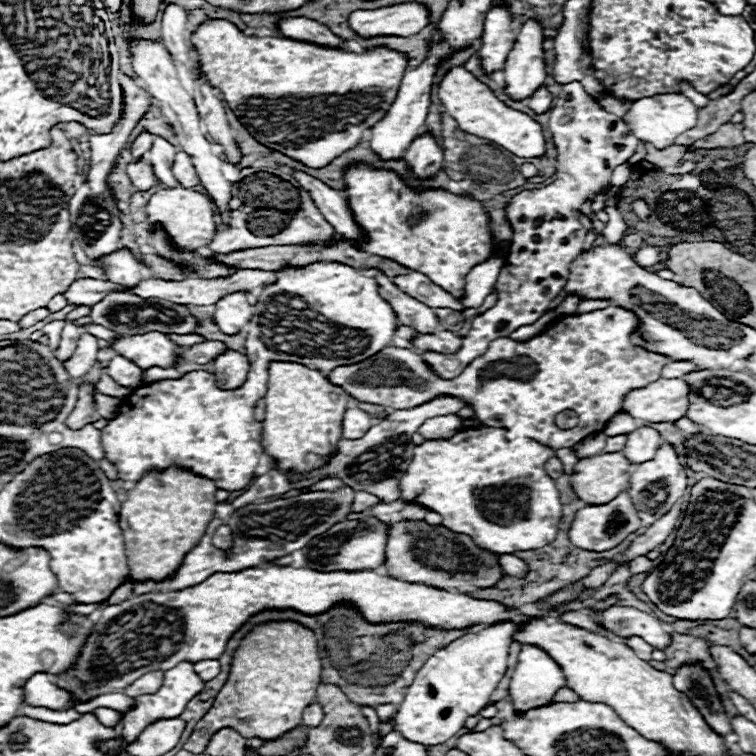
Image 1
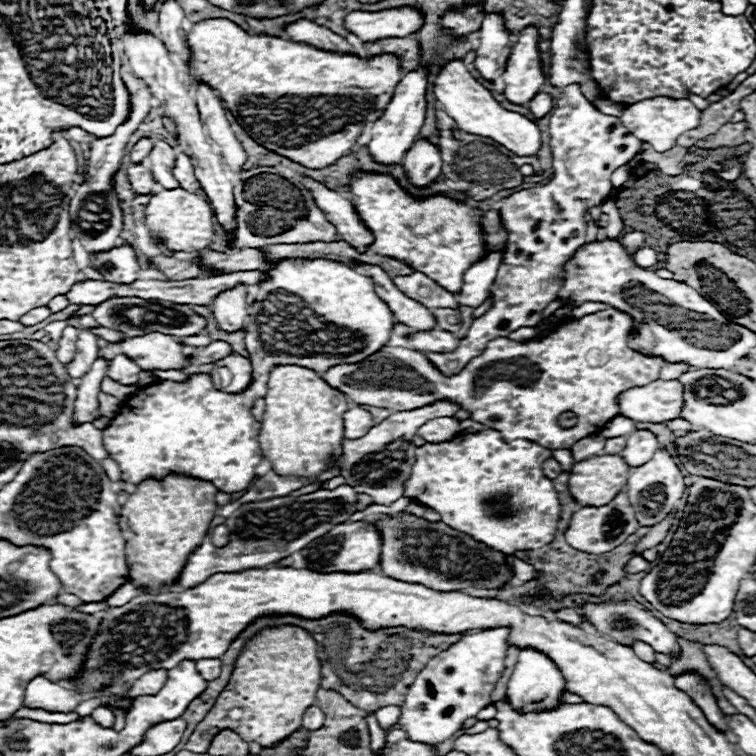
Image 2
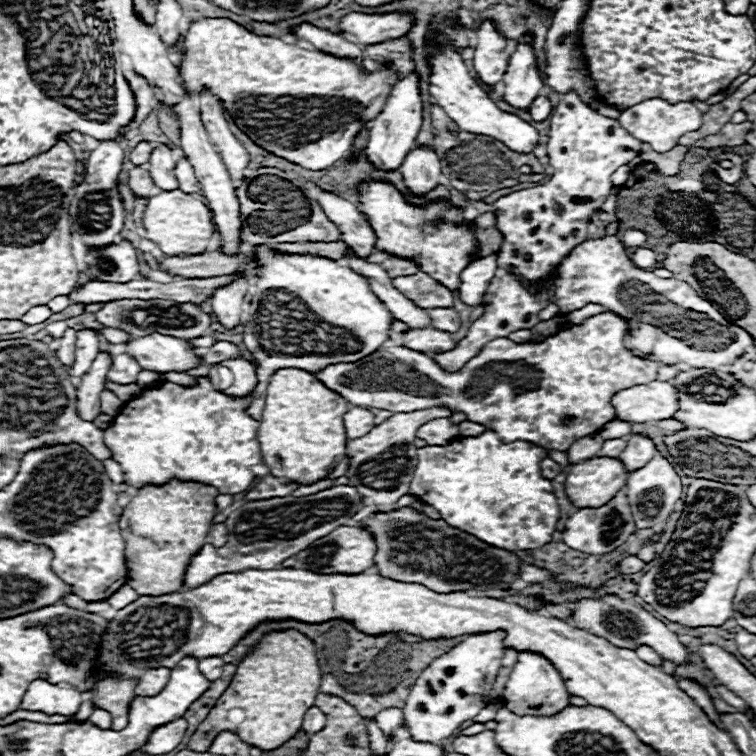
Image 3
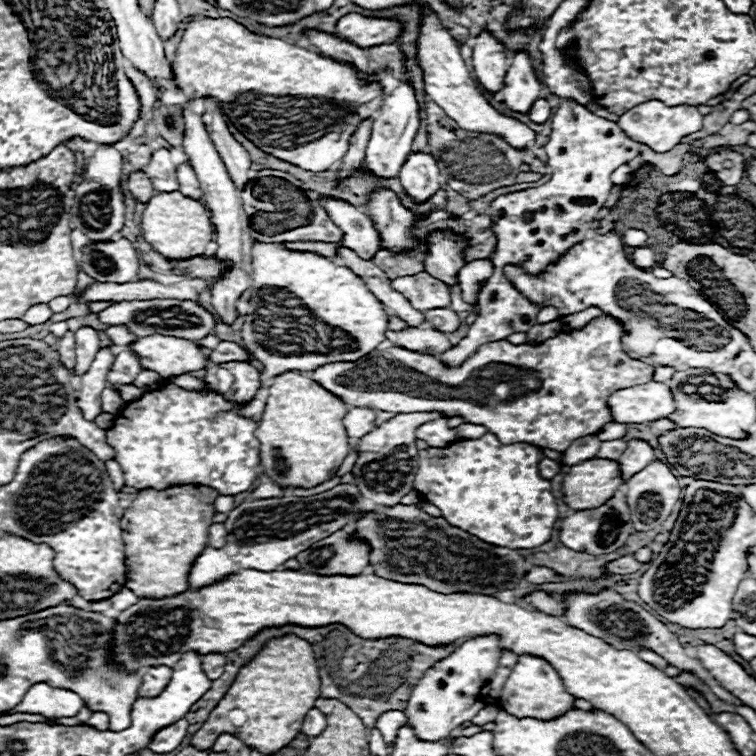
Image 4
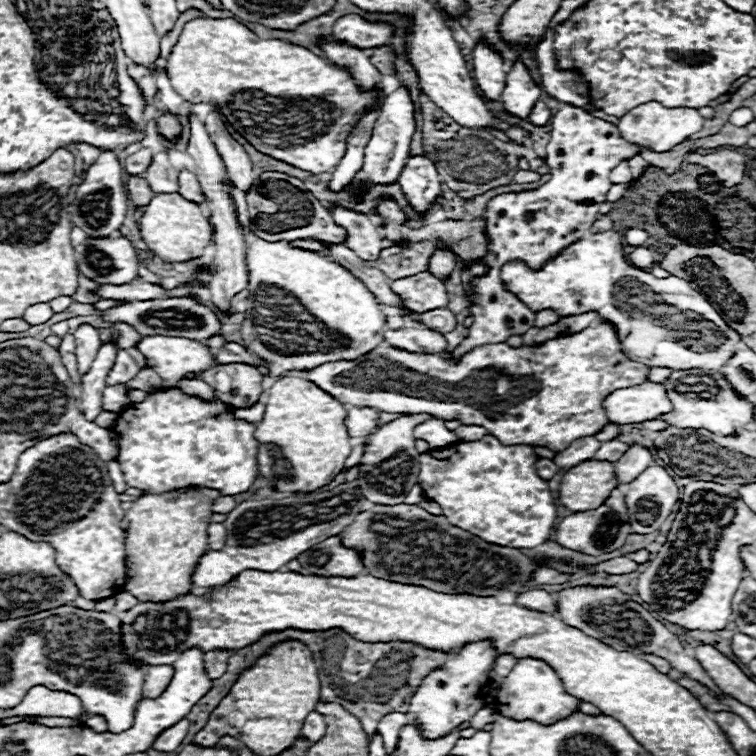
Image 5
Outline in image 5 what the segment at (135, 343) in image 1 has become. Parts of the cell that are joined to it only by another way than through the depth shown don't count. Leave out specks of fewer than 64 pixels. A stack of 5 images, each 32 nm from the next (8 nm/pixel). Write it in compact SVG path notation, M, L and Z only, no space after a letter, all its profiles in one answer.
M146 336L138 350L146 356L148 366L154 368L162 380L164 388L178 386L180 376L188 372L204 372L216 366L214 352L198 342L176 336Z

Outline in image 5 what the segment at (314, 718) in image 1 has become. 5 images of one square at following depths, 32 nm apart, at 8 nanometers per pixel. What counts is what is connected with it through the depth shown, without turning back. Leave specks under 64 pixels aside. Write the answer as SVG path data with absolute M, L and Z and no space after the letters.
M314 710L314 712L310 712L310 714L306 716L306 720L304 720L302 736L314 744L314 742L318 742L318 740L324 736L324 732L326 732L324 716L322 716L322 714L318 714L316 710Z

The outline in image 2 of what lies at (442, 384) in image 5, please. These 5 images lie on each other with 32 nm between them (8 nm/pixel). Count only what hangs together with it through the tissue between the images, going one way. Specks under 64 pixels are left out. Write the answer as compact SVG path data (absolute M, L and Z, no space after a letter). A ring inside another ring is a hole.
M608 308L596 314L584 316L578 322L566 320L554 332L550 332L548 336L540 340L514 342L508 338L496 338L484 348L480 356L470 360L462 368L462 372L454 376L444 376L434 364L430 364L430 360L424 354L410 350L410 348L390 346L390 344L382 346L378 352L374 352L374 356L368 356L366 360L360 360L358 364L338 364L320 376L322 380L326 380L326 384L330 384L332 388L338 388L356 404L368 404L368 406L378 406L378 408L386 408L392 412L400 412L400 410L414 410L414 408L430 406L438 400L452 400L470 414L470 420L478 420L486 428L494 428L502 432L504 440L526 438L550 450L564 450L564 448L570 448L580 438L600 432L604 424L610 422L618 414L616 398L620 392L634 388L634 386L646 386L658 380L660 368L666 362L660 358L638 354L632 348L628 348L626 338L630 330L632 330L632 318L614 308ZM562 412L574 412L578 418L578 424L574 428L560 428L558 416Z

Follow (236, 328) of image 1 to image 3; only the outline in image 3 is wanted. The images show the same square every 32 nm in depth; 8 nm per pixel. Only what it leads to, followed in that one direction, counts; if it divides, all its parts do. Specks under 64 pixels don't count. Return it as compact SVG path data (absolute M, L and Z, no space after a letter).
M234 278L230 284L220 286L214 292L210 302L212 302L214 314L222 326L234 328L242 320L240 304L242 304L242 298L244 298L250 282L252 280L248 280L248 278Z

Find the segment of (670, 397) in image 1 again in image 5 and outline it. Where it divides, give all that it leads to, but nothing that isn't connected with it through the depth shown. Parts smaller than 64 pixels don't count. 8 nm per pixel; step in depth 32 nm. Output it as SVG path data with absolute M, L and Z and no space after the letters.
M644 382L630 388L614 390L604 398L602 408L612 424L634 424L654 420L672 410L670 400L660 384Z

